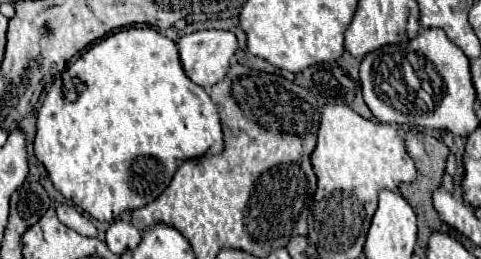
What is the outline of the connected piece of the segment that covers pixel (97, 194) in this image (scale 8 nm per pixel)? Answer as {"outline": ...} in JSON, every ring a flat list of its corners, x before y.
{"outline":[[144,26,144,28,124,28,120,32,114,32,106,38,102,38,100,42,96,42,94,46,90,46,74,64,70,64,64,72,62,72,62,84,56,90,46,92,46,98,38,110,36,116,36,138,34,138,34,152,38,162,44,164,44,168,48,170,48,176,54,184,54,188,68,198,70,202,74,202,74,206,78,206,80,210,84,210,86,214,90,214,92,218,100,220,100,222,112,222,116,218,120,218,120,214,124,212,132,212,136,208,142,208,150,202,154,202,170,184,176,168,178,168,178,156,180,156,180,164,184,160,190,158,198,158,204,156,214,144,220,144,220,152,224,150,224,142,222,142,222,128,220,128,220,118,218,118,218,110,214,106,214,102,210,100,210,96,206,94,206,90,198,84,194,84,182,70,180,58,178,58,178,48,172,40,168,40,166,36,158,34,154,28]]}

